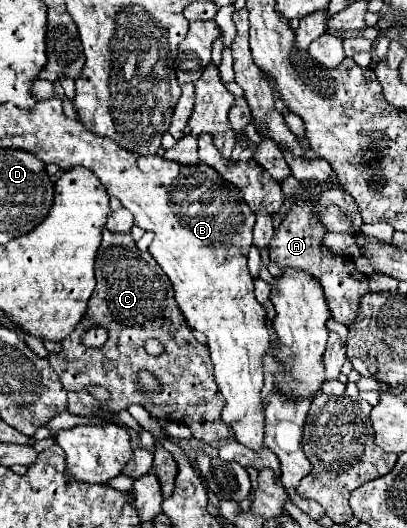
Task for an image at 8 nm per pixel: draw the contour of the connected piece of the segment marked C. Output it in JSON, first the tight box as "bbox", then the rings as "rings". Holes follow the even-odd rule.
{"bbox":[50,231,230,443],"rings":[[[102,231],[102,243],[100,249],[96,253],[96,257],[100,261],[96,261],[96,279],[98,285],[94,289],[94,295],[88,301],[88,309],[86,315],[82,317],[82,321],[76,325],[76,329],[72,331],[72,335],[68,339],[62,341],[62,353],[60,355],[50,355],[50,367],[56,371],[56,375],[60,377],[60,383],[64,385],[64,389],[68,391],[68,411],[72,415],[94,415],[100,409],[104,411],[122,411],[132,403],[142,405],[152,417],[156,419],[168,419],[168,421],[180,421],[184,425],[190,427],[192,435],[204,443],[214,443],[214,441],[224,441],[230,437],[230,427],[226,423],[222,423],[220,411],[224,407],[224,399],[222,393],[218,391],[218,385],[214,383],[214,375],[212,375],[212,367],[210,367],[210,357],[206,353],[206,345],[198,343],[192,335],[192,329],[188,329],[186,319],[182,319],[182,313],[178,311],[178,305],[174,303],[174,291],[170,287],[170,281],[166,279],[164,271],[158,267],[158,263],[154,261],[154,257],[146,251],[142,253],[132,235],[120,235],[120,233],[110,233],[110,231]],[[92,325],[102,325],[110,339],[102,349],[90,349],[84,347],[80,343],[80,337],[92,327]],[[156,337],[162,345],[164,345],[164,353],[158,357],[152,357],[144,351],[144,343]],[[140,371],[150,371],[156,379],[160,379],[160,391],[158,393],[144,393],[138,385],[138,373]],[[88,385],[102,385],[106,387],[112,397],[108,401],[98,401],[94,397],[90,397],[84,389]]]}

